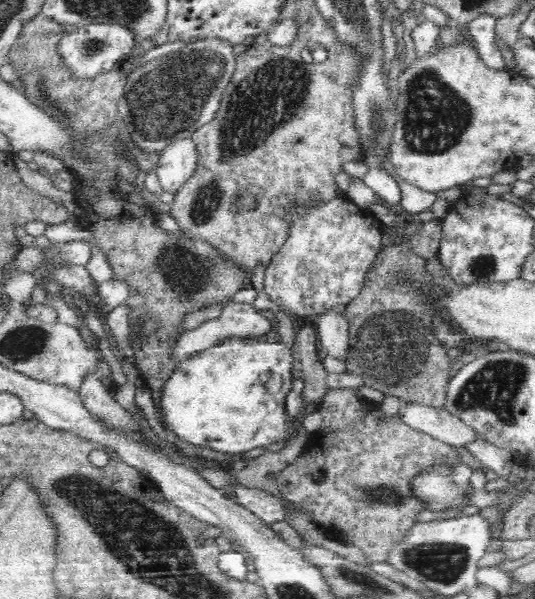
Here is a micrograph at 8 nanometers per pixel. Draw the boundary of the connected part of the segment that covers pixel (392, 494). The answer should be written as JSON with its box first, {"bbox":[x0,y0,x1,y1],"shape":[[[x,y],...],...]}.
{"bbox":[275,389,460,563],"shape":[[[331,389],[324,394],[318,406],[318,412],[323,415],[322,428],[312,435],[302,456],[285,470],[275,476],[282,496],[304,508],[314,520],[343,543],[353,540],[365,557],[373,563],[387,563],[388,553],[407,536],[407,530],[415,524],[415,516],[423,510],[421,501],[415,499],[411,491],[413,478],[435,462],[451,464],[460,461],[453,447],[412,430],[397,416],[381,426],[376,421],[382,416],[380,404],[373,404],[361,399],[355,389]]]}

